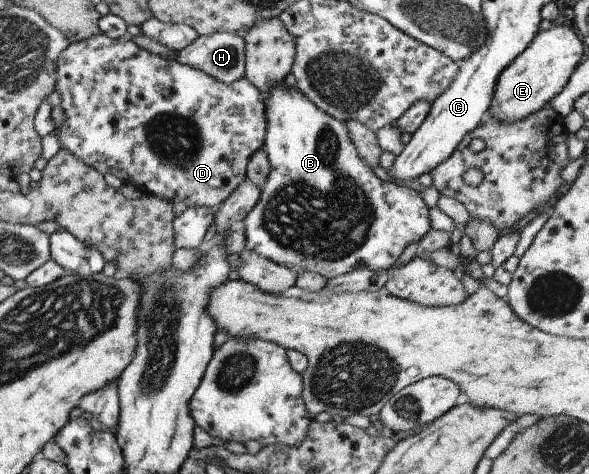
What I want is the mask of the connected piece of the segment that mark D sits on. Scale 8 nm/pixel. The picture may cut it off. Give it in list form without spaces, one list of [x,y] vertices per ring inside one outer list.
[[[97,33],[90,38],[69,43],[56,60],[55,76],[56,83],[54,90],[60,95],[60,107],[64,112],[64,122],[55,128],[54,135],[58,140],[60,148],[68,150],[76,160],[80,160],[85,166],[96,170],[100,175],[107,173],[116,176],[123,183],[132,180],[132,186],[136,186],[141,192],[152,194],[160,200],[166,200],[171,204],[184,202],[188,206],[206,206],[212,208],[221,204],[236,186],[243,182],[246,164],[256,150],[263,149],[263,141],[266,130],[264,115],[265,98],[252,84],[249,84],[243,77],[230,84],[218,82],[207,76],[202,70],[190,68],[190,66],[179,64],[175,59],[164,60],[160,56],[150,54],[145,49],[138,48],[130,38],[108,39],[104,34]]]

